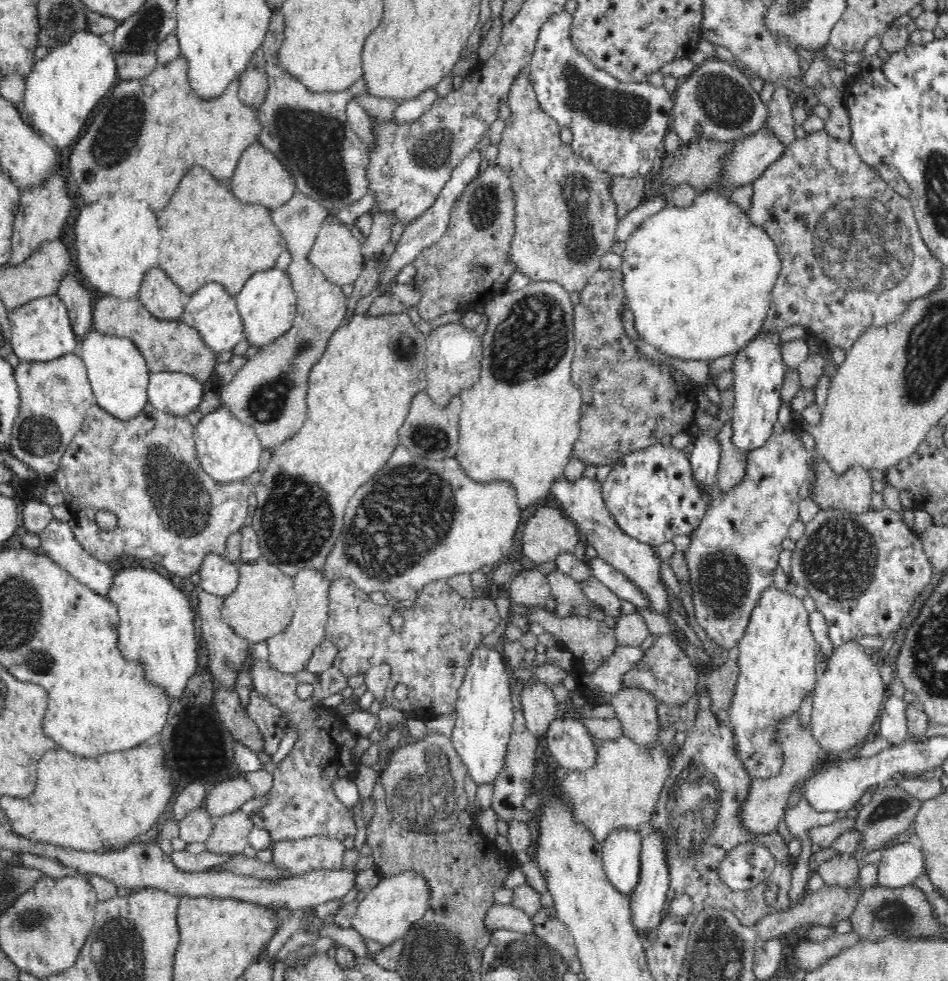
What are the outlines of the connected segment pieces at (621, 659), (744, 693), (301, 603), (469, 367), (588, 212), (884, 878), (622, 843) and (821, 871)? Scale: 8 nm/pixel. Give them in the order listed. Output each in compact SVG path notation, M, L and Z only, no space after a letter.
M616 645L616 650L609 661L605 662L602 669L594 674L594 683L605 687L605 690L617 693L624 686L624 678L636 668L638 661L644 656L645 651L640 646Z
M792 583L787 587L766 586L750 610L748 622L738 641L739 676L729 719L738 752L753 779L769 779L780 774L782 749L770 744L770 726L774 718L797 710L804 696L815 688L818 643L809 625L809 613L802 599L794 595Z
M308 566L292 574L293 585L297 592L297 606L294 609L290 624L283 630L271 635L266 641L269 646L269 661L284 673L299 673L314 650L314 646L325 637L325 628L329 613L329 588L332 584L320 570Z
M461 322L438 326L426 337L425 373L427 394L439 406L445 406L451 395L459 395L464 386L470 386L478 379L482 360L480 338L468 325Z
M528 65L514 72L505 96L510 114L505 118L504 129L495 143L498 148L496 158L489 164L502 170L510 179L511 197L514 199L514 230L508 242L506 261L510 261L510 265L528 276L530 281L558 283L568 294L580 292L589 278L595 277L600 270L602 258L611 251L615 242L614 233L619 218L613 214L614 200L608 188L610 175L579 157L570 144L562 142L559 122L546 114L541 102L538 102Z
M910 839L897 840L882 847L879 860L880 885L887 888L911 886L924 873L925 862L920 844Z
M620 826L602 840L602 858L605 874L624 895L630 895L639 878L641 842L644 830Z
M841 852L820 863L817 873L822 876L826 885L850 887L855 884L858 870L858 862L854 859L854 854Z

